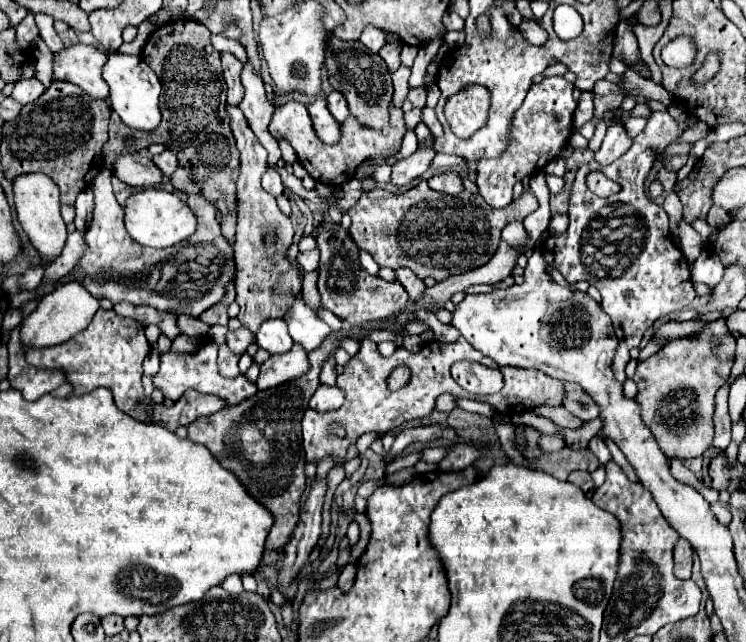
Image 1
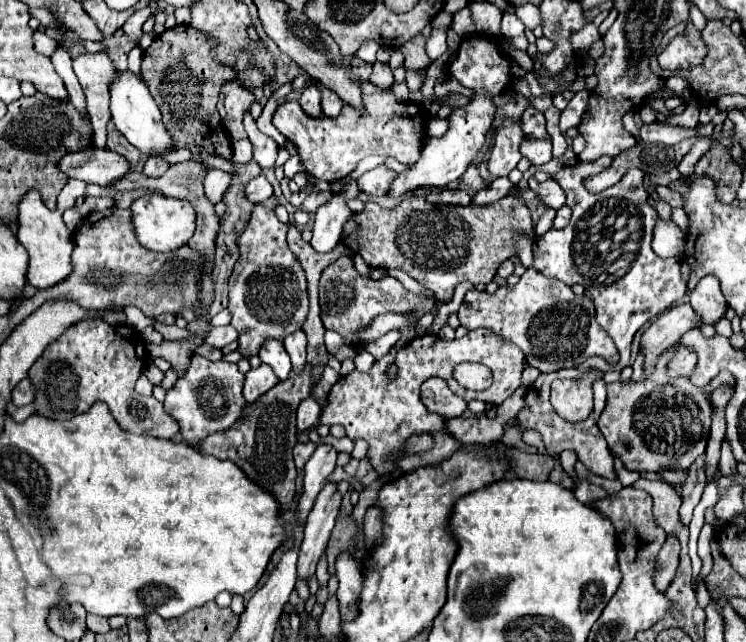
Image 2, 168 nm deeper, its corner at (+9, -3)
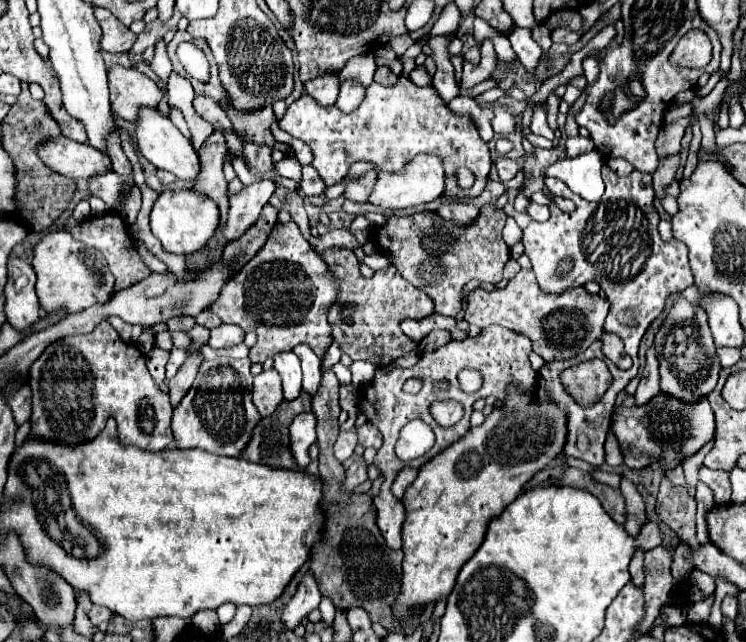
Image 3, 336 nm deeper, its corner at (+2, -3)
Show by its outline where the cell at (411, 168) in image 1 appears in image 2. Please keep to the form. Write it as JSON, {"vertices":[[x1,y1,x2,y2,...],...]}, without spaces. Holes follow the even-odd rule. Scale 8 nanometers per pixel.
{"vertices":[[379,165,367,173,363,173,359,179,357,179,357,185,359,185,359,191,361,193,367,193,367,195,385,195,387,191,387,183,391,183,391,179,395,177,395,171,389,171,387,167]]}

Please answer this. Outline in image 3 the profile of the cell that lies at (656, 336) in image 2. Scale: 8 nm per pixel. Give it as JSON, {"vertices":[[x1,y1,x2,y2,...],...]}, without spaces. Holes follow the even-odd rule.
{"vertices":[[654,345,646,351,646,365,642,371,642,379,640,385,634,393,636,405,642,405,646,401,650,401,654,395,658,395,660,391,660,375,658,375,658,355,654,355]]}

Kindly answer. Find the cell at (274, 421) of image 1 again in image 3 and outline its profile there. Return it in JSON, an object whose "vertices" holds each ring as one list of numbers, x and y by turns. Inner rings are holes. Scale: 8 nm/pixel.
{"vertices":[[302,391,298,395,298,399,292,401,282,401,278,405,278,409,274,411,274,415,268,415,264,419,260,419,254,427,254,435,250,437,250,443,242,449,240,457,258,465,268,465,268,467,276,467,276,469,294,469,294,455,290,455,290,433,288,427,294,421,294,417,302,411,310,411,310,403,312,403,312,395]]}

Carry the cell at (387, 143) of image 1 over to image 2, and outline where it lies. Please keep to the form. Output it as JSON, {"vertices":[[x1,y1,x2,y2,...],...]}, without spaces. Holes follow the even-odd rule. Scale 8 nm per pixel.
{"vertices":[[393,91,363,95,363,109,345,105,339,117,309,117,295,99,281,103,273,115,273,125,297,145,305,169,327,183,347,177,367,155,391,155,401,163,413,163,425,145,427,121,429,113,423,105,397,101]]}

